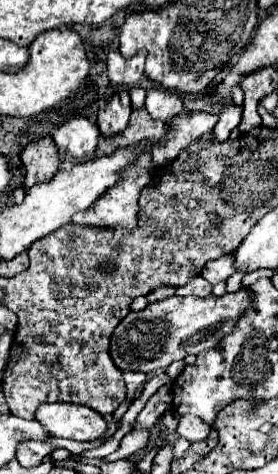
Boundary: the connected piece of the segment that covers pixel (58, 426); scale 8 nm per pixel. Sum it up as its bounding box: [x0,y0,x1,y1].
[35,404,107,442]

